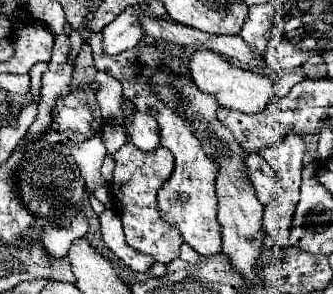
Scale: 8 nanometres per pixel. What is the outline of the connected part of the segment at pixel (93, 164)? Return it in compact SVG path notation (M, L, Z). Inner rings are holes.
M94 135L94 137L86 139L82 145L74 145L72 147L72 157L82 171L88 193L106 185L104 177L100 175L102 161L106 157L106 147L104 147L100 135Z

